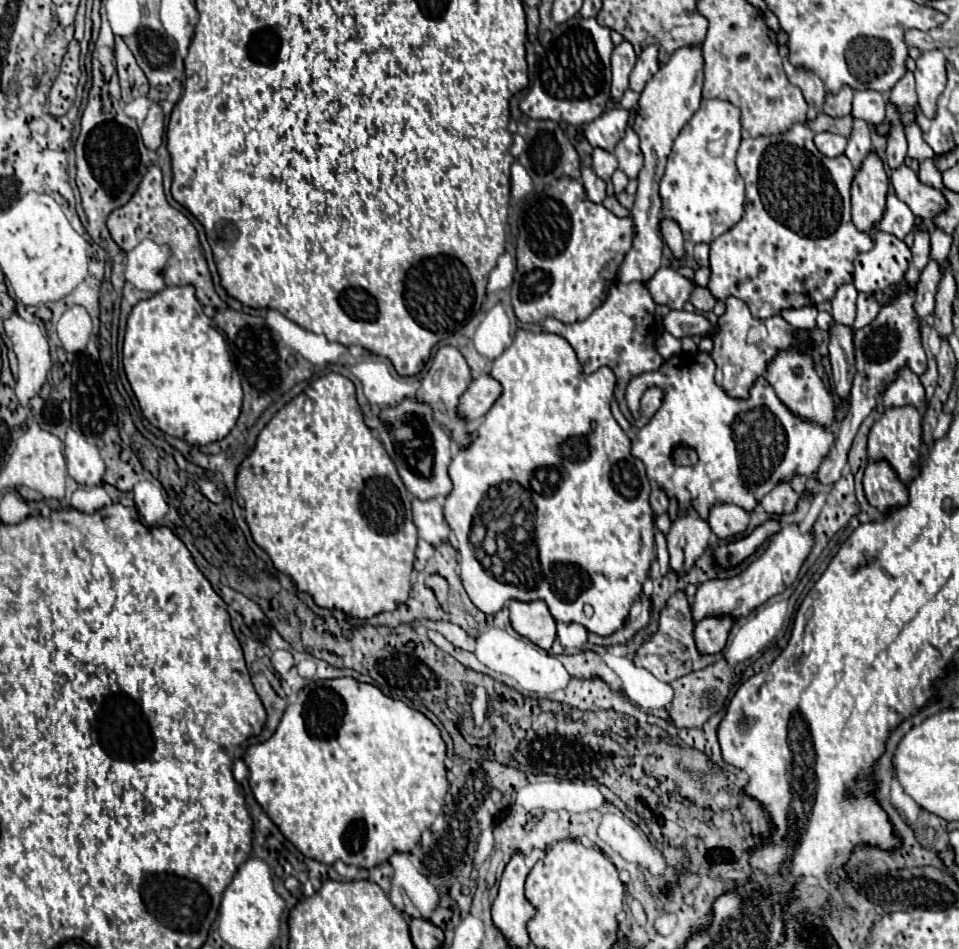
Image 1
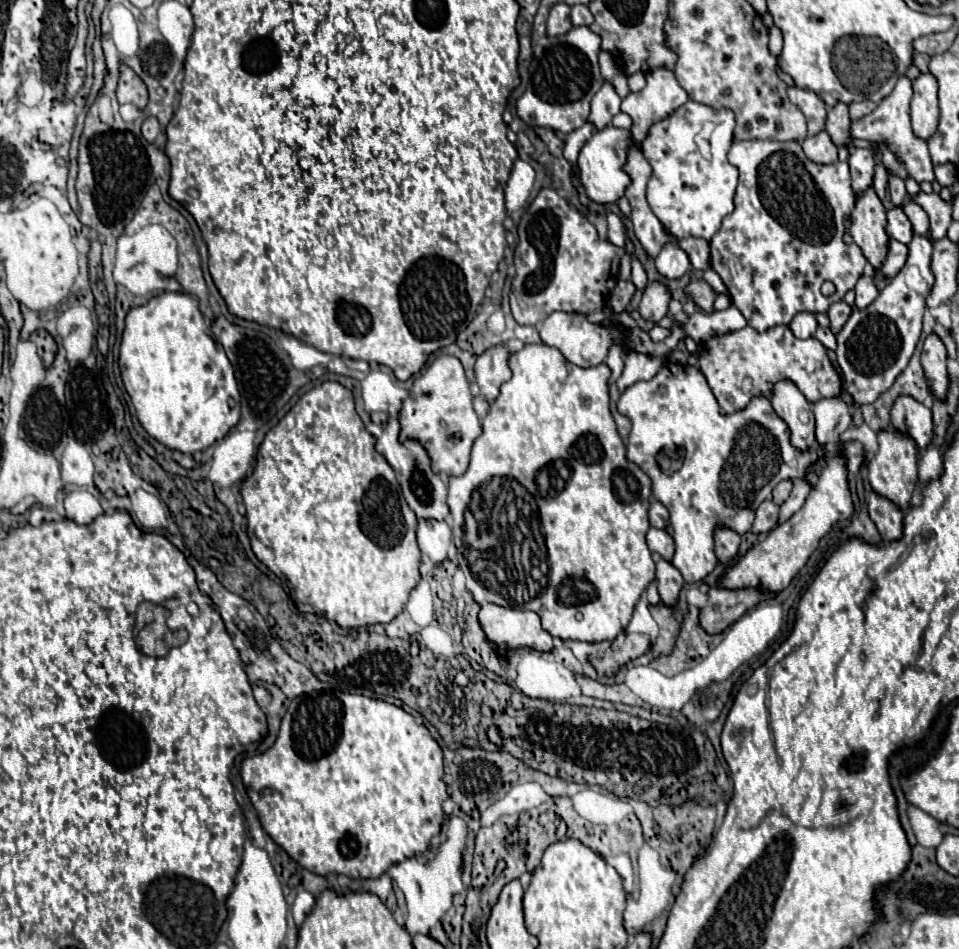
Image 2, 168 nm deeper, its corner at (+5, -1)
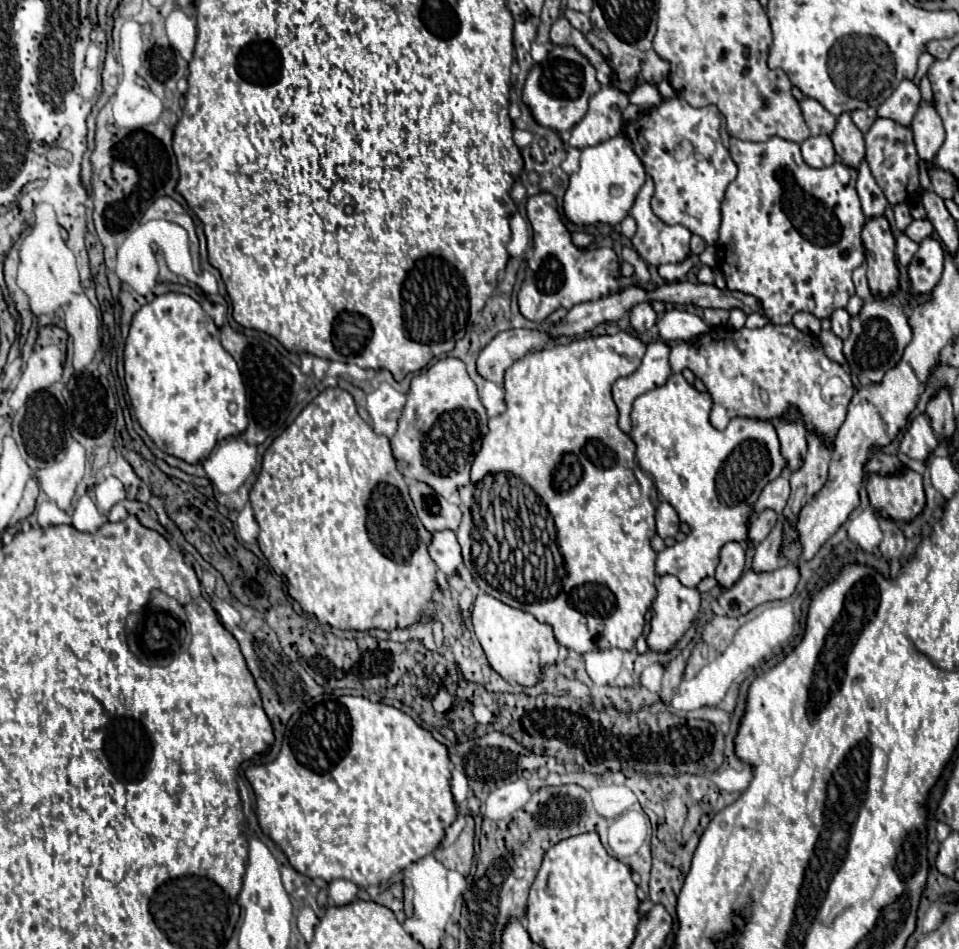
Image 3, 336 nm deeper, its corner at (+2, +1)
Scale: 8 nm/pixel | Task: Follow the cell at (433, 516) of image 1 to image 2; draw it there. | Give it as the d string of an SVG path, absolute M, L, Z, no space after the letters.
M419 520L417 542L419 550L431 558L431 562L439 564L447 560L447 548L451 544L451 528L445 522L437 520Z

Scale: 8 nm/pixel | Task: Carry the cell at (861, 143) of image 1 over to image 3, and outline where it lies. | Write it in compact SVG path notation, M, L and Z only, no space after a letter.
M862 160L860 168L858 168L856 190L858 190L858 196L860 196L862 210L864 210L866 218L884 214L884 208L888 206L888 200L884 198L884 192L880 190L876 178L872 178L872 172L870 172L870 166L868 166L866 160Z

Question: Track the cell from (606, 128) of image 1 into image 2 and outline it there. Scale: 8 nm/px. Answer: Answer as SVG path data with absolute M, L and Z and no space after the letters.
M607 126L605 130L597 130L587 140L587 144L583 146L583 150L579 154L579 160L577 160L577 166L579 166L581 184L583 184L585 194L589 196L591 202L597 202L597 204L615 204L625 194L627 186L631 184L629 174L623 170L623 166L627 162L629 142L633 142L629 130Z

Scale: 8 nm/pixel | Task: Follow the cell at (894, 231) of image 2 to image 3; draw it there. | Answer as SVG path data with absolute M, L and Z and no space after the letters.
M912 220L912 224L908 226L908 230L904 230L904 234L914 242L922 242L932 234L932 224L928 220Z

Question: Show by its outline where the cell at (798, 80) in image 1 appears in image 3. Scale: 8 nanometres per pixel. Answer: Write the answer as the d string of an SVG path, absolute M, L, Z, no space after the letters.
M802 98L800 108L802 108L804 120L806 120L812 136L832 134L832 130L836 126L836 116L830 114L820 102L816 102L814 98Z

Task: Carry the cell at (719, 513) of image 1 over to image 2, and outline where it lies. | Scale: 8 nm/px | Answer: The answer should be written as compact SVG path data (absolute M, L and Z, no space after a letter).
M719 528L717 534L715 534L715 554L717 554L717 560L721 564L731 562L737 556L739 542L741 542L741 536L737 536L737 532L733 532L729 528Z

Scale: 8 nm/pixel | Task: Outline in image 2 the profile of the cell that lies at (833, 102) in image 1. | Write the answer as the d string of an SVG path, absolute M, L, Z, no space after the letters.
M837 104L835 108L829 108L825 130L827 130L827 134L831 136L831 140L837 148L845 146L847 150L853 150L853 140L851 140L851 134L849 134L849 126L851 126L851 120L849 120L847 104Z

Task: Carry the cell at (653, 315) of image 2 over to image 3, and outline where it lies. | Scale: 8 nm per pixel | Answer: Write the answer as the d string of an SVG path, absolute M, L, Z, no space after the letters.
M648 302L646 304L636 304L636 308L630 310L630 324L640 334L648 332L656 324L656 312L654 312L654 308Z

